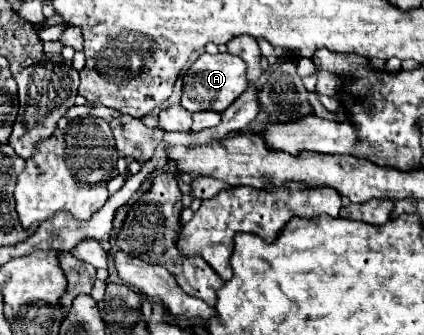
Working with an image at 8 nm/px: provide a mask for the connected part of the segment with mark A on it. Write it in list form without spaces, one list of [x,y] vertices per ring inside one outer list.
[[[201,54],[199,60],[187,70],[183,76],[183,108],[189,112],[201,112],[201,110],[215,110],[223,112],[227,110],[247,88],[245,80],[245,62],[239,56],[233,54]]]

